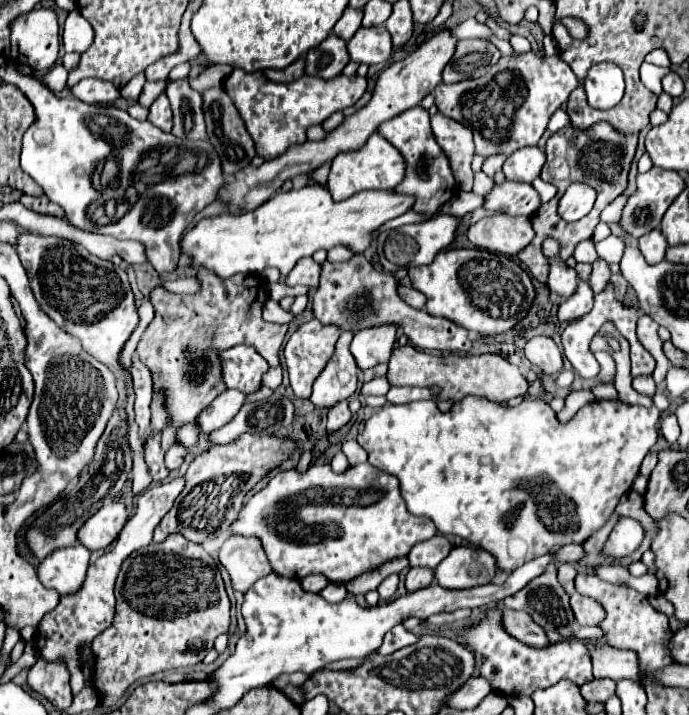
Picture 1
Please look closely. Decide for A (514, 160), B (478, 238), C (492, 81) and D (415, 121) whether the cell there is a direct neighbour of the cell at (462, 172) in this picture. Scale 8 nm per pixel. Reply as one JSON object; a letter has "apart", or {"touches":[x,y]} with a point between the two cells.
{"A":"apart","B":"apart","C":{"touches":[462,125]},"D":{"touches":[443,152]}}

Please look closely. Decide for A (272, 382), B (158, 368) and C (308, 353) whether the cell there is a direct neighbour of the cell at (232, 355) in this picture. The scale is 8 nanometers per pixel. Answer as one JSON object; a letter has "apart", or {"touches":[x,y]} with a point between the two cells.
{"A":{"touches":[263,375]},"B":{"touches":[235,345]},"C":"apart"}

